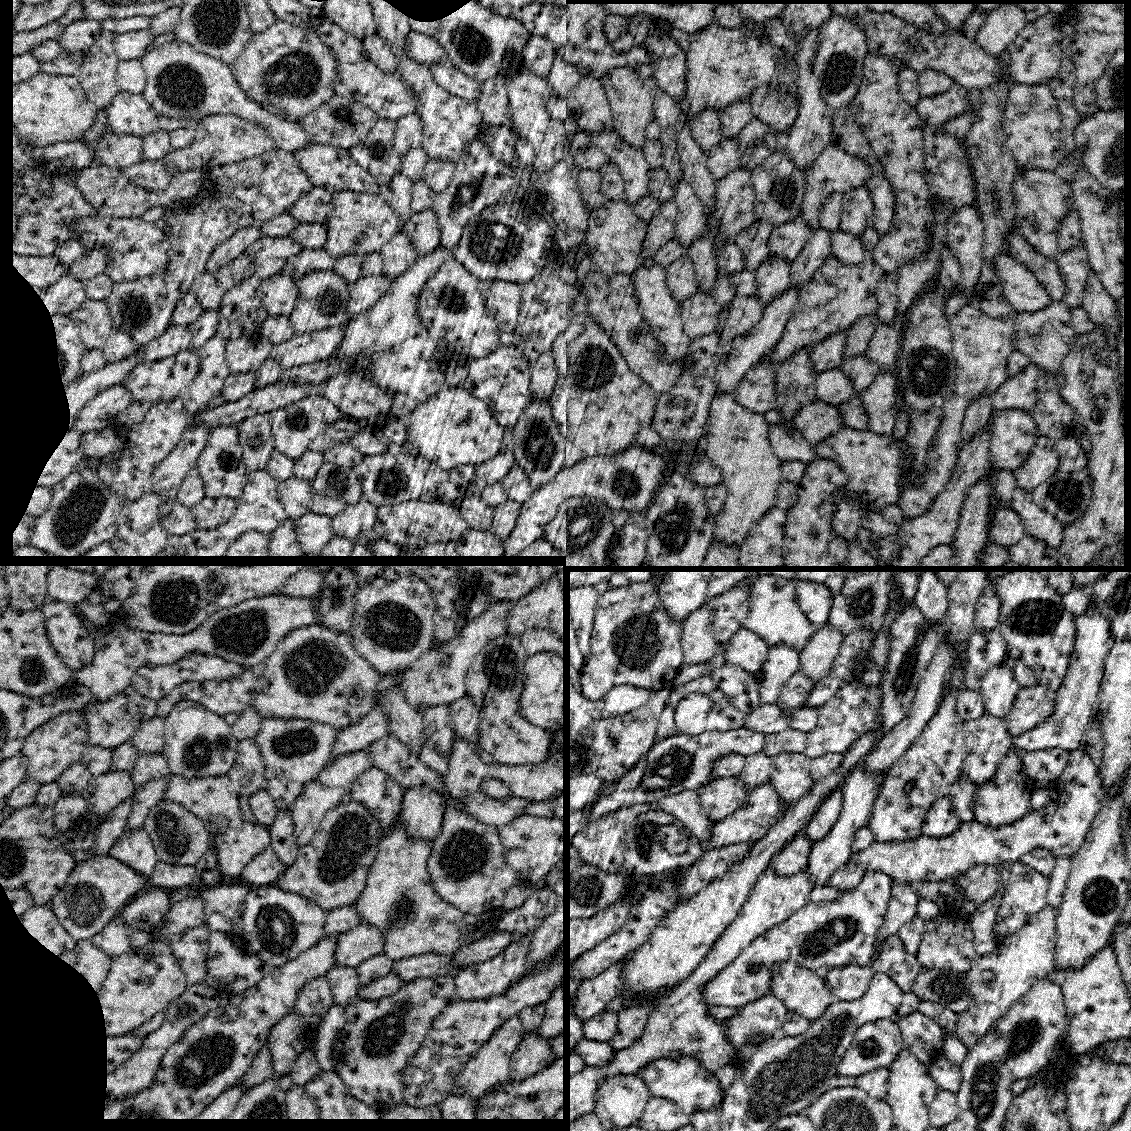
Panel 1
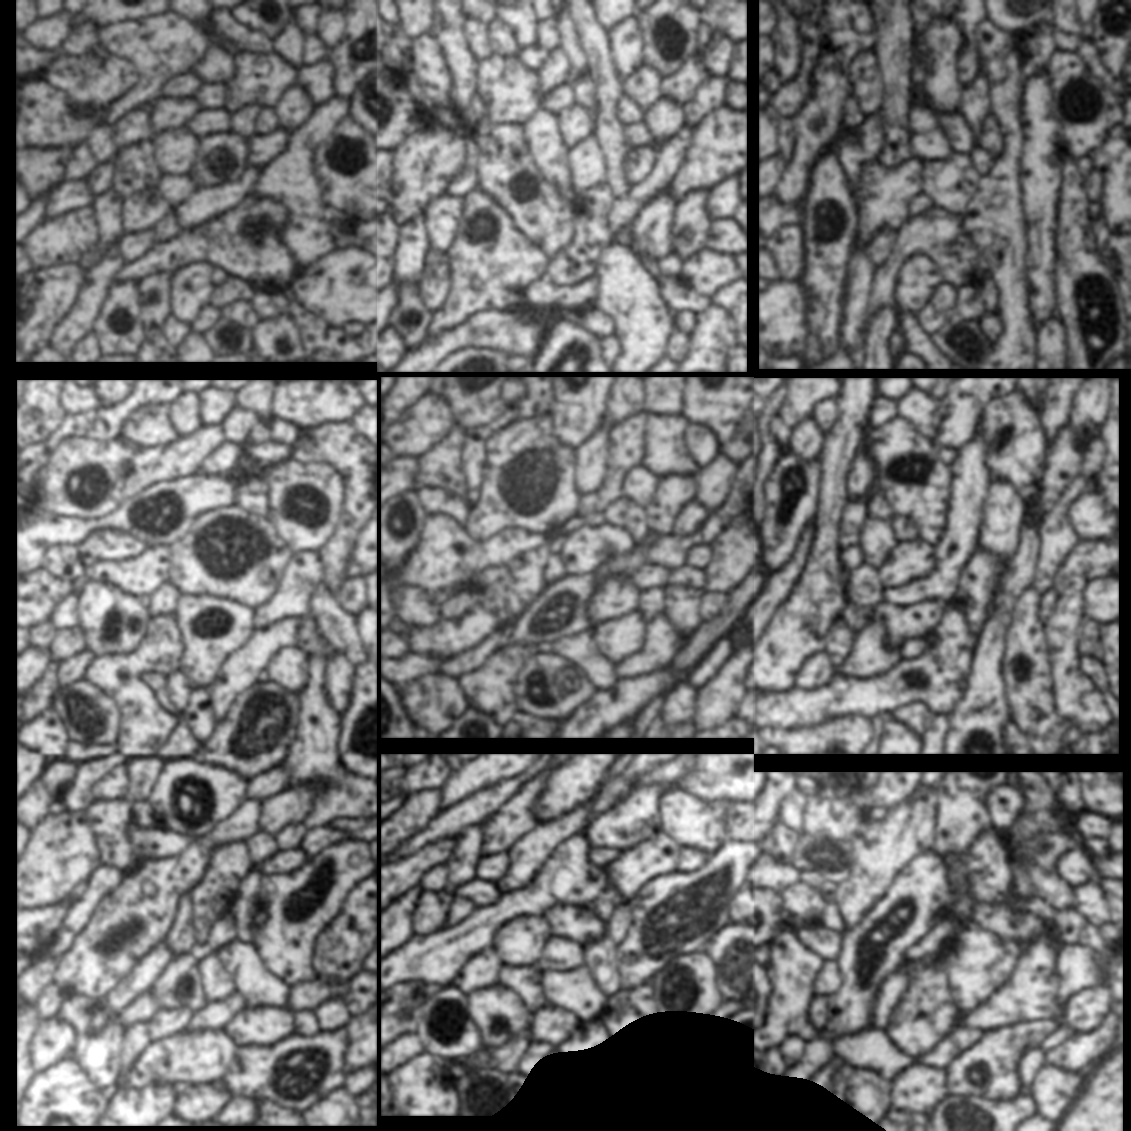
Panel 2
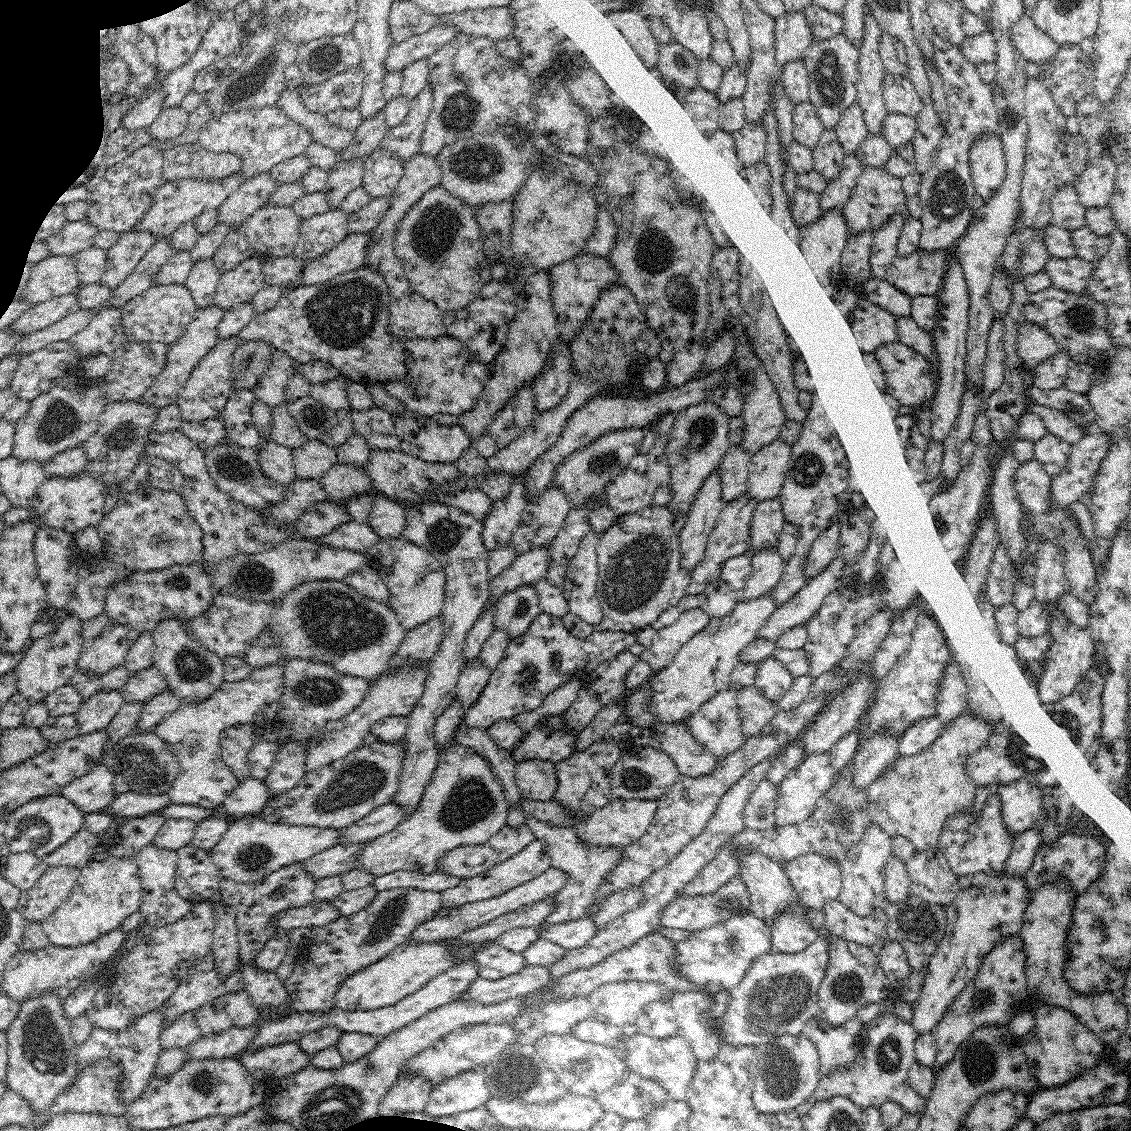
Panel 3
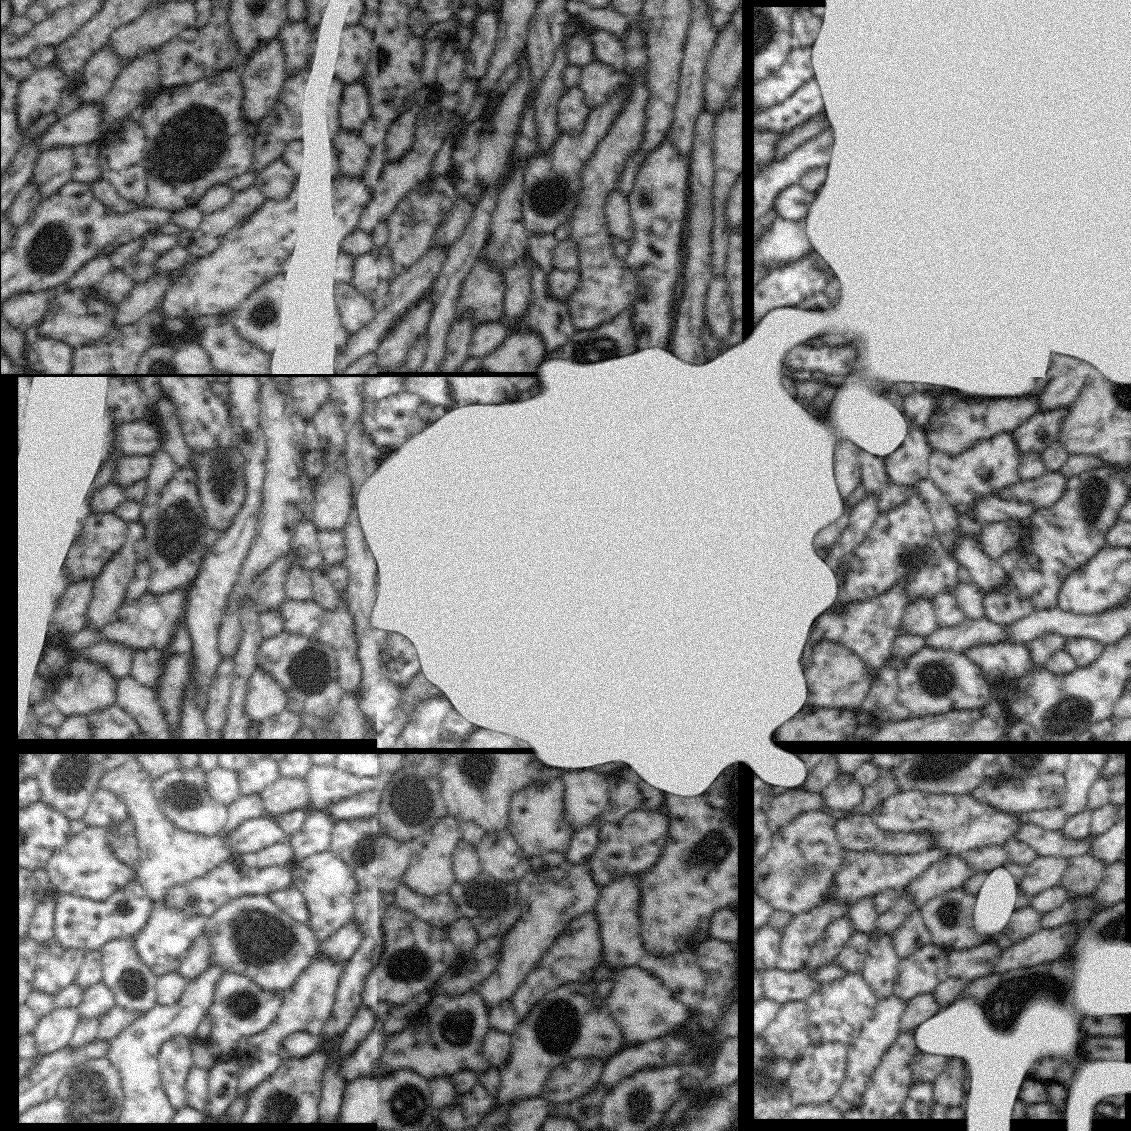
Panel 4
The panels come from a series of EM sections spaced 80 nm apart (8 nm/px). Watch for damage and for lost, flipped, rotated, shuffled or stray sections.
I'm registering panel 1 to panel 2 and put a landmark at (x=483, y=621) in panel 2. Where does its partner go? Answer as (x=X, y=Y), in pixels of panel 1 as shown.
(x=588, y=782)

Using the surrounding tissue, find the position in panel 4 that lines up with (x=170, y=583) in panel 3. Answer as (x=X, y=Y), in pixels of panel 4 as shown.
(x=118, y=909)

